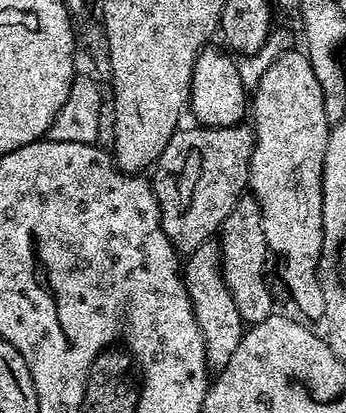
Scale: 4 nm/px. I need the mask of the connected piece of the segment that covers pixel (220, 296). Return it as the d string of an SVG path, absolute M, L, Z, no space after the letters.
M216 238L203 241L203 245L199 245L199 249L192 251L184 260L183 274L195 321L199 321L199 329L203 333L205 355L209 358L210 368L222 369L230 361L240 339L244 337L247 324L235 305L225 272L221 270L220 242Z

